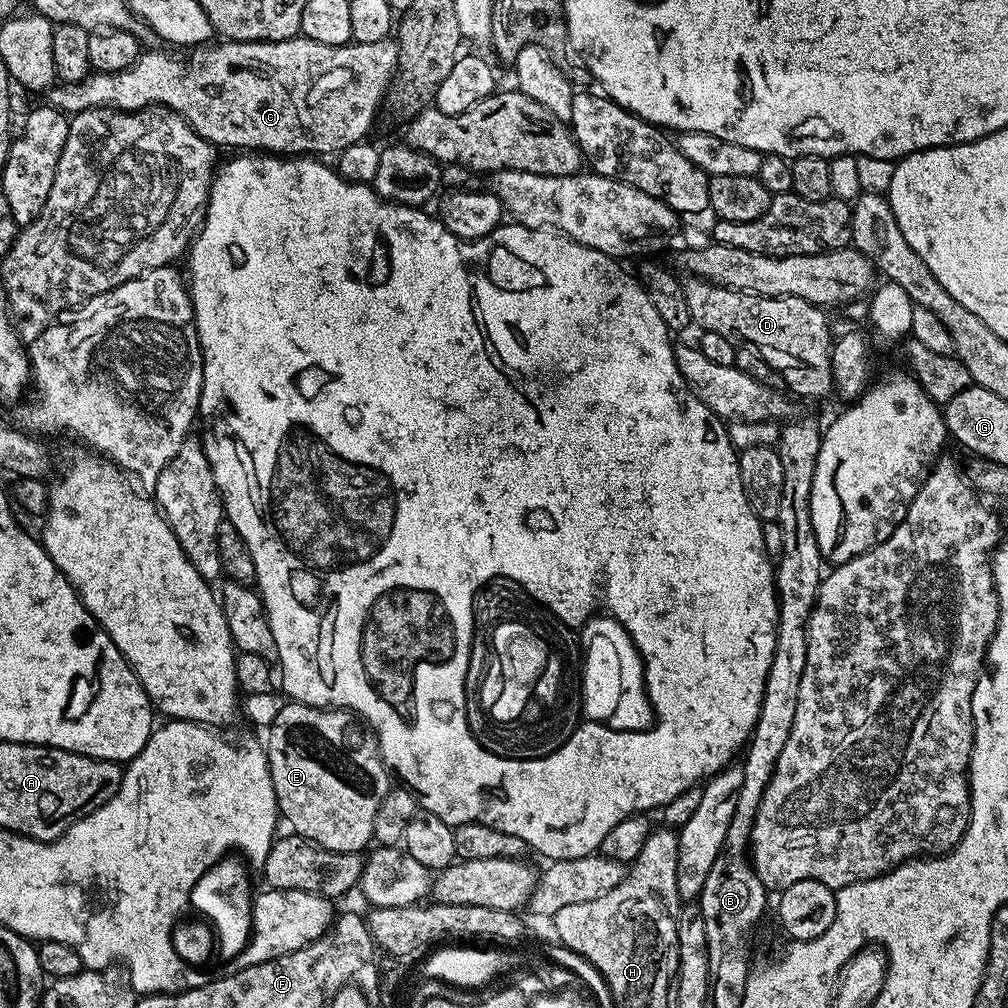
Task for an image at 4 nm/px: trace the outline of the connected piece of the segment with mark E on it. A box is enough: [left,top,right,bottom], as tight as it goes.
[266,702,390,853]

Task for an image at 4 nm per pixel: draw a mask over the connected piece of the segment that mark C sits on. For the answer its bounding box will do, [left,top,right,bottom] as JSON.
[47,34,397,158]

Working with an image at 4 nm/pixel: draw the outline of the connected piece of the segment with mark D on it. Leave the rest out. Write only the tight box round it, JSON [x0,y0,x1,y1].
[683,276,834,397]

